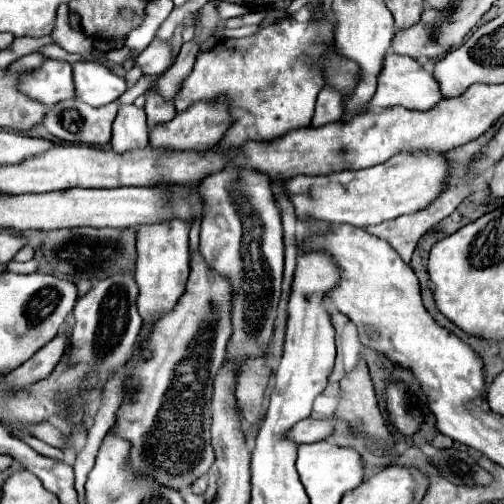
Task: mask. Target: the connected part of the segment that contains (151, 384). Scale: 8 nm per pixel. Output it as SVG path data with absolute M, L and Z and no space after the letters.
M200 253L192 255L190 261L190 279L186 285L186 293L180 297L178 305L162 315L162 319L154 325L152 335L146 345L138 345L134 357L126 365L128 377L140 379L140 391L134 397L126 397L116 417L116 435L132 441L130 465L138 473L146 473L158 483L170 485L178 491L192 485L198 477L208 473L214 463L214 449L210 445L210 399L212 399L212 379L226 359L226 345L232 335L230 329L230 307L232 307L232 287L226 279L218 277L216 271L206 267Z

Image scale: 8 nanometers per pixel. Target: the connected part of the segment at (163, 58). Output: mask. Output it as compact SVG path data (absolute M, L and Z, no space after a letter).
M154 39L154 43L134 59L134 65L140 67L146 75L158 75L170 67L170 61L170 41Z

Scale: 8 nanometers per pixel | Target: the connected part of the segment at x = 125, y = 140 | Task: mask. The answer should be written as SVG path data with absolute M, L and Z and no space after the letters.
M120 105L112 125L112 149L118 153L148 145L148 125L144 109L136 105Z

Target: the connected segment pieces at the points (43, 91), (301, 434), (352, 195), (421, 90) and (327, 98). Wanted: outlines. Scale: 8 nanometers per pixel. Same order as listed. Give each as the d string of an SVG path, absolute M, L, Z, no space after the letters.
M44 59L40 67L24 73L18 79L18 91L46 107L52 107L62 99L72 99L72 65L58 59Z
M302 419L298 421L288 433L286 439L294 441L296 445L300 443L316 443L316 441L324 441L326 435L330 435L330 421L326 419Z
M414 151L394 155L386 163L368 169L340 171L318 177L298 175L284 183L284 193L292 201L296 219L300 221L316 219L328 225L348 223L354 227L368 227L420 211L422 207L430 205L434 201L434 195L442 191L442 183L446 181L448 171L450 163L440 153Z
M388 53L386 59L384 59L384 65L382 65L382 71L378 75L378 89L376 89L374 97L370 99L370 103L366 107L372 109L372 107L394 107L394 105L402 105L406 109L424 111L428 107L434 107L440 99L442 99L442 95L438 95L438 83L432 77L432 73L424 71L422 65L416 63L410 57Z
M322 87L322 91L318 93L318 101L316 101L316 113L310 125L320 127L330 121L342 121L344 115L346 115L346 109L342 103L342 95L338 95L332 87Z

